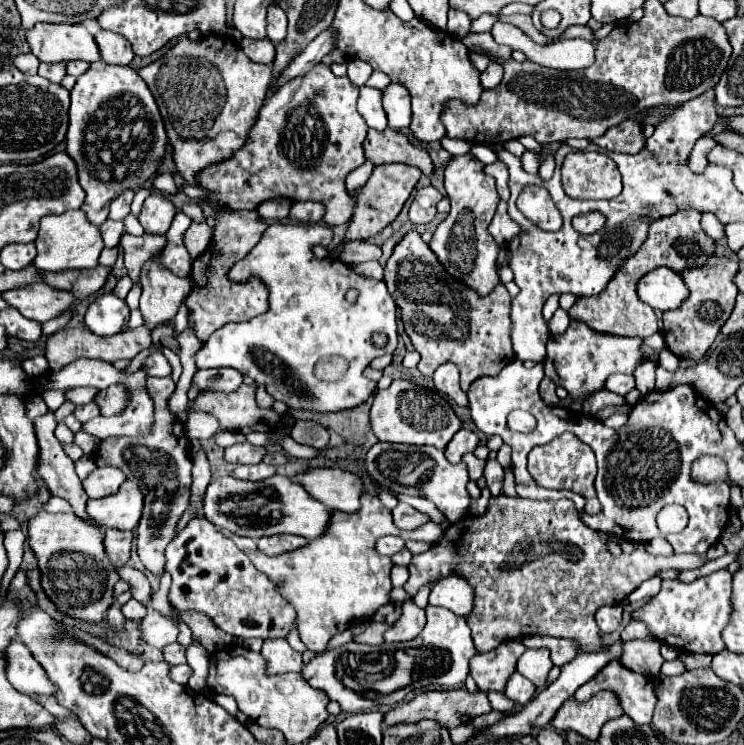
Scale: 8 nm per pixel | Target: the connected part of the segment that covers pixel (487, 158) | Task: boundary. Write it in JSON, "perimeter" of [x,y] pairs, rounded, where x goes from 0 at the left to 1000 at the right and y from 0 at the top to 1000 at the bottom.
{"perimeter":[[[634,193],[632,201],[629,201],[629,209],[637,209],[640,215],[645,215],[648,220],[659,220],[659,217],[667,217],[667,207],[661,199],[651,196],[651,193]]]}

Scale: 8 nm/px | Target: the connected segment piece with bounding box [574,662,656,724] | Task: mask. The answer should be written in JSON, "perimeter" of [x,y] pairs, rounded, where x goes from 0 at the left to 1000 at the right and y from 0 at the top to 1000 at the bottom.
{"perimeter":[[[823,889],[823,894],[806,899],[806,905],[796,910],[796,915],[780,921],[772,932],[772,940],[782,945],[793,940],[798,932],[817,926],[831,934],[841,961],[847,961],[855,972],[874,972],[882,948],[879,921],[882,918],[874,907],[849,902],[839,897],[833,889]]]}

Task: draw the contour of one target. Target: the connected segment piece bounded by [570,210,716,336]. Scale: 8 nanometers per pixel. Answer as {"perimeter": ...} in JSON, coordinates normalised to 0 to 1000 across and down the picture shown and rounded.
{"perimeter":[[[925,282],[906,287],[903,293],[890,293],[887,298],[876,301],[876,309],[860,330],[860,336],[833,357],[823,379],[815,384],[812,392],[793,400],[777,400],[774,408],[766,413],[766,427],[780,427],[790,432],[804,446],[815,448],[833,448],[833,451],[871,451],[884,446],[884,432],[879,416],[858,400],[858,376],[879,360],[895,357],[906,365],[917,365],[922,360],[938,360],[952,354],[962,346],[962,322],[954,319],[941,303],[941,285]]]}

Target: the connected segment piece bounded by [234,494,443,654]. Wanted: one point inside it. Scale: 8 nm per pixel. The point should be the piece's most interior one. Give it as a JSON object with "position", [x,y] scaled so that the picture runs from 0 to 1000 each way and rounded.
{"position":[450,779]}

